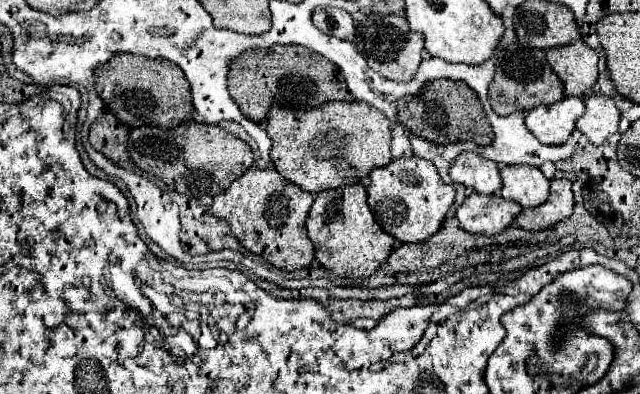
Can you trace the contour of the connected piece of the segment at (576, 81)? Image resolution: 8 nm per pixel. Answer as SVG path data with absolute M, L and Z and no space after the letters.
M583 41L547 51L547 61L551 69L565 85L565 95L573 97L583 97L585 91L595 85L599 75L597 59L597 53Z

